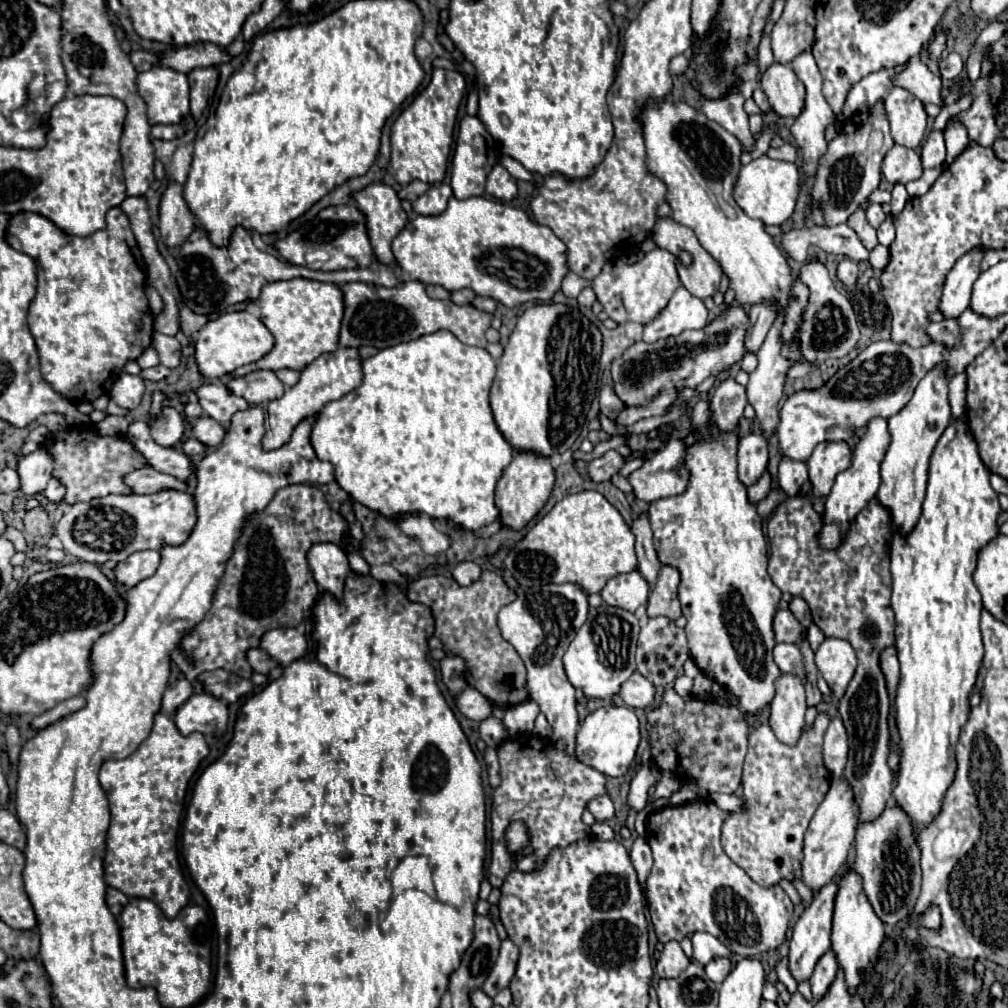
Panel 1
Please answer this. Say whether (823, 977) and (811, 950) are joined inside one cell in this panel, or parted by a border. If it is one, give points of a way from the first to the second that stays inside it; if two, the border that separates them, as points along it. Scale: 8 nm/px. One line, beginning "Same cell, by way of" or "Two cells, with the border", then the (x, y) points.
Two cells, with the border (809, 981), (818, 960), (831, 947)

